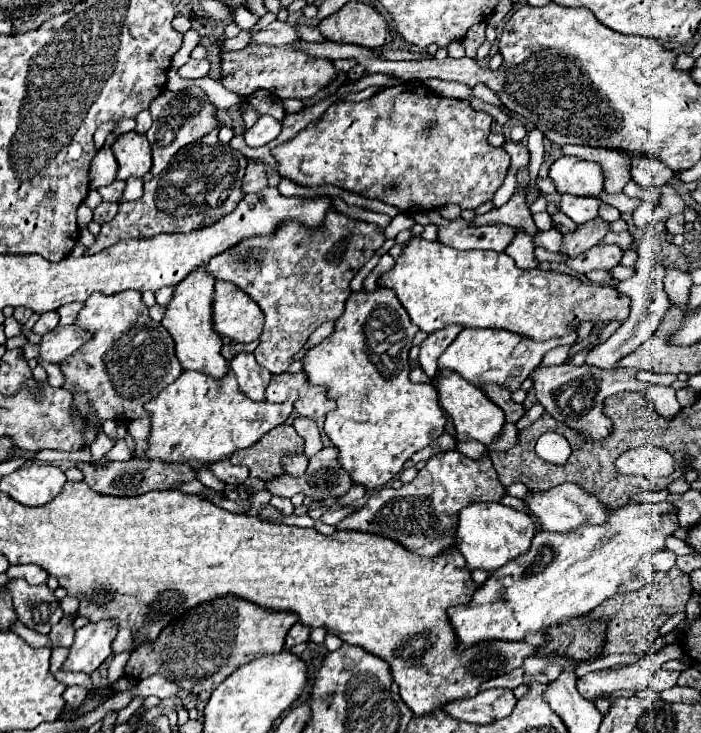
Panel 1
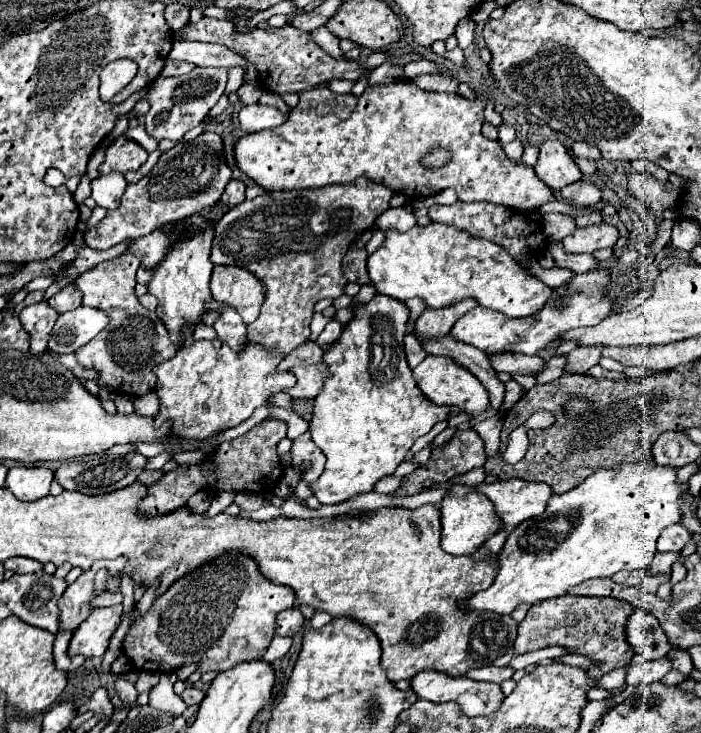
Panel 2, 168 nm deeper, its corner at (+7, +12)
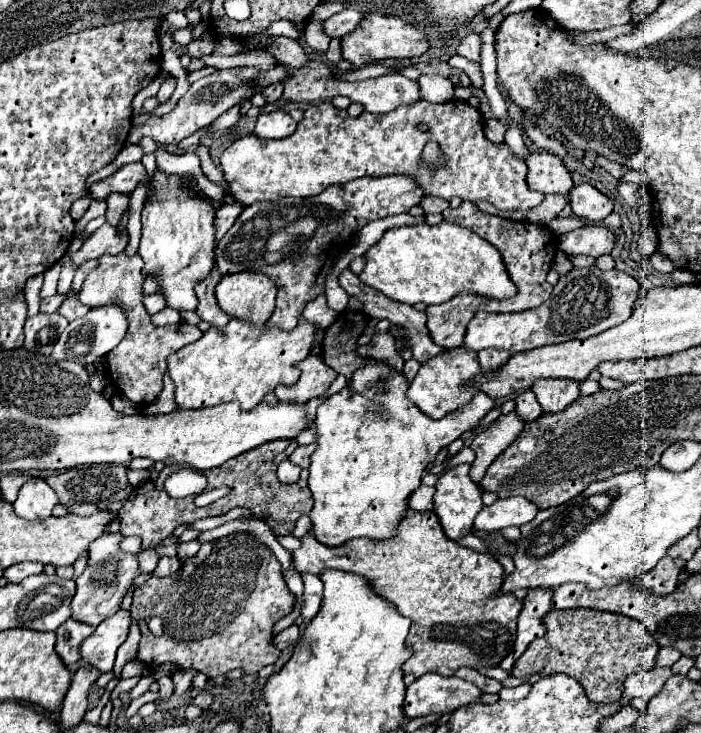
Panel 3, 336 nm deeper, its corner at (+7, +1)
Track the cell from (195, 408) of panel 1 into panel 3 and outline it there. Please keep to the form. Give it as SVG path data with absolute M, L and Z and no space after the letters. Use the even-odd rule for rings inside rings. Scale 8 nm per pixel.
M303 317L291 333L277 327L257 327L239 319L231 319L223 331L209 329L199 341L185 345L167 359L167 373L175 383L175 407L199 409L239 401L243 411L251 411L275 387L297 381L293 369L297 361L311 353L313 333L315 325Z

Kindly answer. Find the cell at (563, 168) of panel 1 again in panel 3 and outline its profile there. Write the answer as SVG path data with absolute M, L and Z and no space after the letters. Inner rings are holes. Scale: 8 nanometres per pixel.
M547 151L531 153L525 159L529 173L527 173L527 185L531 191L539 191L543 195L557 193L567 195L573 189L573 179L563 161Z

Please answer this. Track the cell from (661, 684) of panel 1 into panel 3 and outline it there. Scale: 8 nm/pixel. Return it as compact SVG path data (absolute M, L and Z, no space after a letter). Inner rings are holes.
M653 667L649 671L643 673L635 673L631 677L625 679L625 695L629 699L635 697L643 697L643 699L651 699L653 695L657 695L661 691L661 687L665 685L665 681L671 677L671 669L669 667Z

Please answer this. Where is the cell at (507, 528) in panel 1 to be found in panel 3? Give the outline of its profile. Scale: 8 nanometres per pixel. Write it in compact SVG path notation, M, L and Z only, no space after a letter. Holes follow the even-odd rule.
M459 465L443 473L435 485L435 495L433 495L433 505L435 505L435 515L439 517L439 523L443 527L443 533L451 541L459 541L465 535L473 533L473 521L475 515L481 511L481 489L477 483L471 481L469 477L469 465Z

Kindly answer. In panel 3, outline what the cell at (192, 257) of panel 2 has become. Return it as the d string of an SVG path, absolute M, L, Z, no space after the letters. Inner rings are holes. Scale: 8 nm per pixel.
M155 171L151 189L153 195L147 199L141 213L143 235L139 255L145 261L145 275L157 277L157 291L163 295L167 307L177 311L195 311L199 303L195 285L215 267L215 209L207 201L195 199L195 195L185 191L181 175L167 177Z

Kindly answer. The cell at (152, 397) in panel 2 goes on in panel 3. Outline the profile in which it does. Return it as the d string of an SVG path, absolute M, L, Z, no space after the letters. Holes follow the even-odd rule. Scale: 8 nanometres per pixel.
M165 375L165 379L163 379L163 381L165 381L165 387L163 387L161 395L159 395L153 403L149 403L147 407L143 407L143 409L141 409L145 415L169 413L169 409L175 409L175 403L173 403L173 391L175 391L173 381L171 381L171 377L169 377L169 375Z

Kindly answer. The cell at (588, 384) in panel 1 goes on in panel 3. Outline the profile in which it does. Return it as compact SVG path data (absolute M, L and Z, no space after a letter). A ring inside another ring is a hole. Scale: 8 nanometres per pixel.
M483 349L477 353L477 361L485 373L499 371L509 361L509 357L511 357L511 353L501 351L501 349Z

